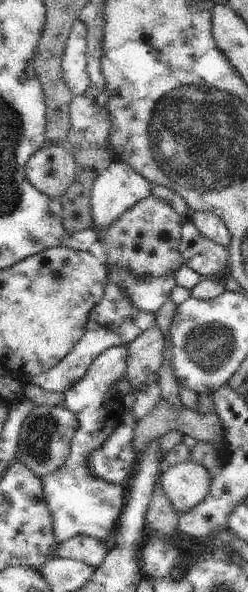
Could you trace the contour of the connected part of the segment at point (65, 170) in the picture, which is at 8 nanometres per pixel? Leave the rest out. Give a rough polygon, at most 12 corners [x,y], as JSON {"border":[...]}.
{"border":[[47,144],[27,160],[34,188],[58,199],[74,182],[67,145]]}

